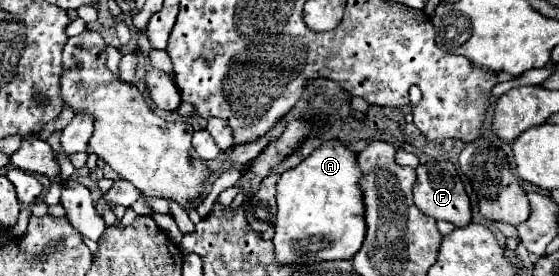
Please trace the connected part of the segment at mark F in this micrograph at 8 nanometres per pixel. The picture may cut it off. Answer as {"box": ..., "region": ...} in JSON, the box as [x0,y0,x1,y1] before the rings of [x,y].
{"box":[413,160,471,226],"region":[[[435,160],[435,162],[425,162],[417,166],[417,182],[413,186],[413,198],[415,198],[415,206],[435,218],[435,220],[447,220],[455,226],[467,226],[471,222],[471,204],[469,204],[469,196],[465,194],[463,182],[455,170],[455,166],[451,162],[443,162],[443,160]]]}

